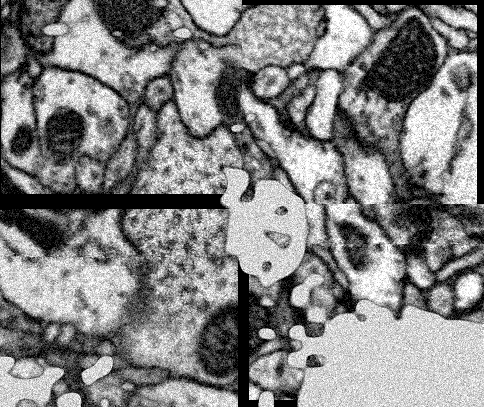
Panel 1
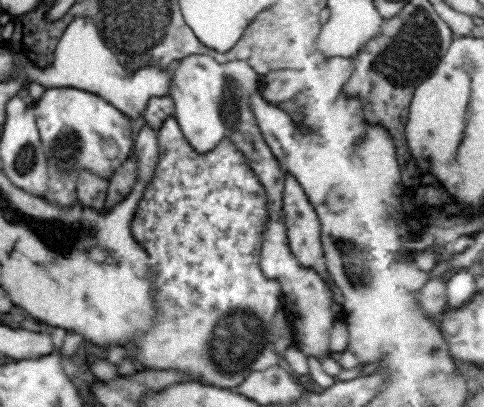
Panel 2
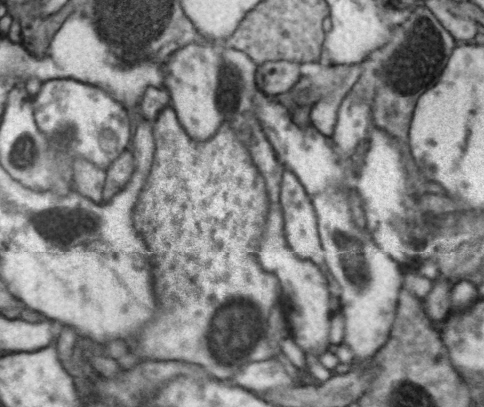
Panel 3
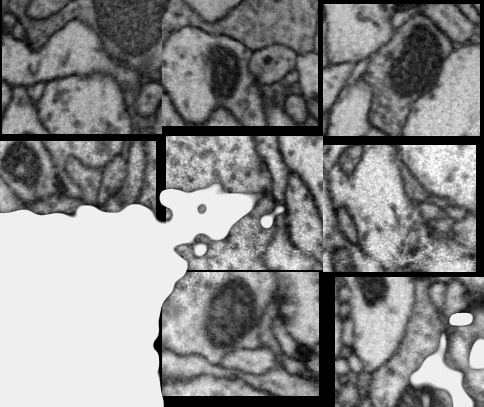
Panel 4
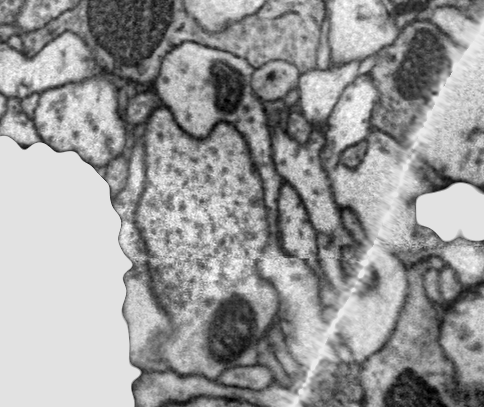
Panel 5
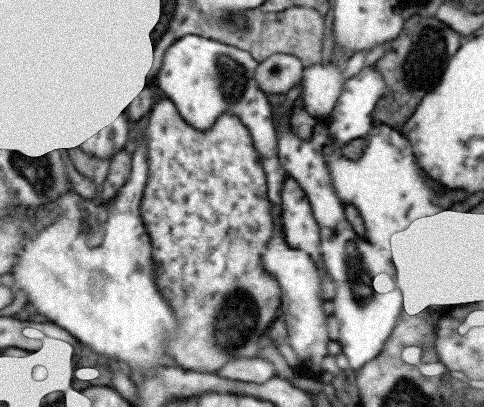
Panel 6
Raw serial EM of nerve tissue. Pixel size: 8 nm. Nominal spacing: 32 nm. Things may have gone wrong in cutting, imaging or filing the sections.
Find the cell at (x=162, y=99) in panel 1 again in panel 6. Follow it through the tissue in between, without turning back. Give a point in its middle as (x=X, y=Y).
(x=140, y=102)

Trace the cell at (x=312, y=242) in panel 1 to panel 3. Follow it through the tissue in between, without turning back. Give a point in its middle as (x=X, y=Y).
(x=300, y=221)

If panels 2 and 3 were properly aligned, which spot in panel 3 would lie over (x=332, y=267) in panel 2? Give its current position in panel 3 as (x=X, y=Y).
(x=329, y=259)

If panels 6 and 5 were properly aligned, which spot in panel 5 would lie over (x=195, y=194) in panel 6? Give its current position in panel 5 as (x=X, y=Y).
(x=191, y=200)

